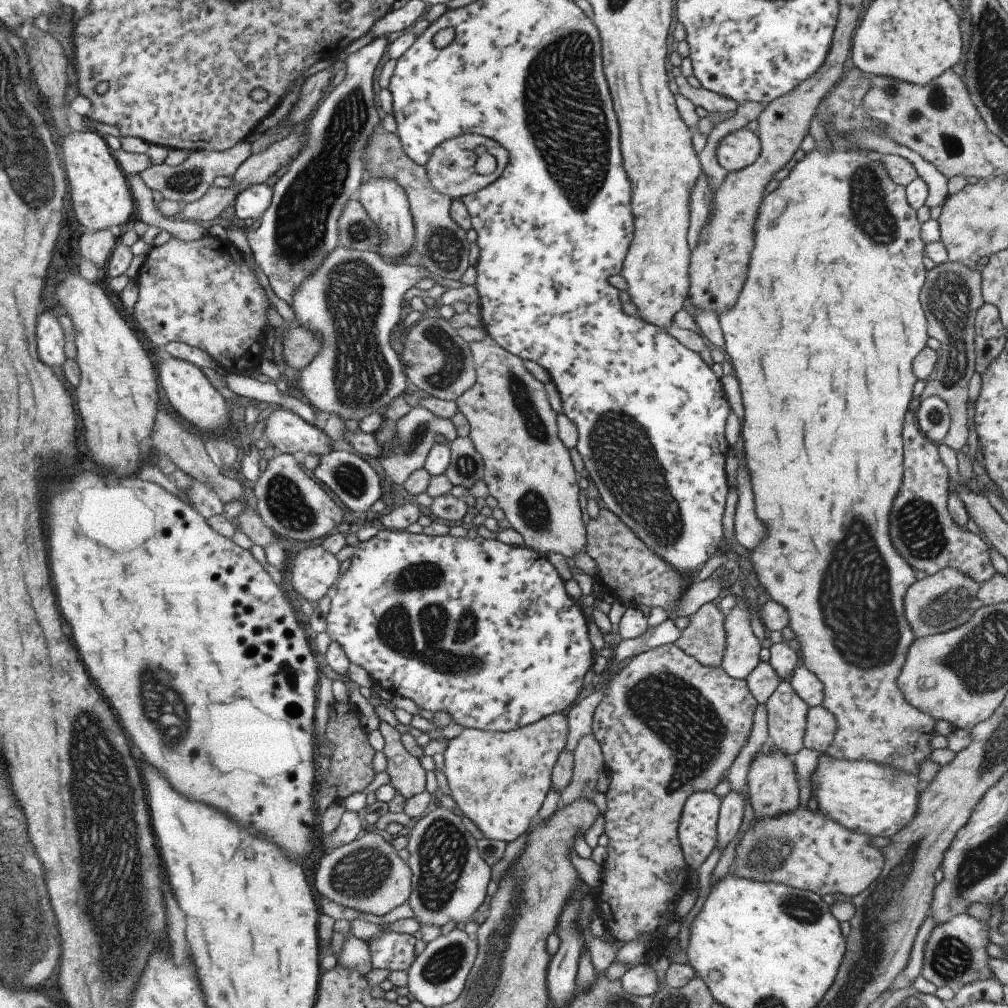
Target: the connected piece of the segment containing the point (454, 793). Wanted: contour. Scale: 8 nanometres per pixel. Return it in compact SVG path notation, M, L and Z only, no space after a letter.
M551 714L535 724L509 732L489 732L463 728L461 734L449 740L443 750L443 773L449 796L463 817L475 824L485 840L513 842L531 828L531 820L539 812L551 786L551 772L559 752L566 746L568 724L566 716Z

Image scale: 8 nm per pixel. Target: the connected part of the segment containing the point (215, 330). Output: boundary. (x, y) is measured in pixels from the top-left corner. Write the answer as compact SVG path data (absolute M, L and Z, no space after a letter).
M206 235L198 240L183 242L171 237L165 244L152 247L147 252L136 274L136 284L138 294L132 317L151 346L162 348L172 341L193 346L207 352L226 372L240 373L248 368L255 370L264 358L262 329L269 298L254 273L245 265L240 251L227 239Z

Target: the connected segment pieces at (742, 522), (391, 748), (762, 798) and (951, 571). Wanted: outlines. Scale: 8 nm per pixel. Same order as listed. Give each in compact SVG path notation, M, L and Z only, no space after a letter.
M745 468L737 472L737 492L739 492L739 498L734 512L733 537L747 552L751 552L755 550L755 544L761 542L761 538L765 536L765 528L755 518L753 504L751 504L749 476Z
M380 721L378 732L384 741L382 751L387 760L385 772L389 775L389 785L405 800L422 793L425 788L425 771L420 766L420 760L403 748L399 732L389 724Z
M768 744L753 756L747 770L746 784L749 804L755 818L763 820L777 814L787 814L787 812L793 812L798 806L798 785L793 758L779 752L774 745Z
M943 568L933 575L917 580L903 596L905 618L915 634L915 638L943 633L965 624L982 607L975 598L980 584L959 574L955 568Z

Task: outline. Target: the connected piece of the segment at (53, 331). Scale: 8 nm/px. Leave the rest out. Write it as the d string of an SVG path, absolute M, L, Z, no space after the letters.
M59 309L57 318L53 310L47 310L39 314L35 324L35 342L37 342L37 354L47 366L62 366L64 357L64 336L59 322Z

